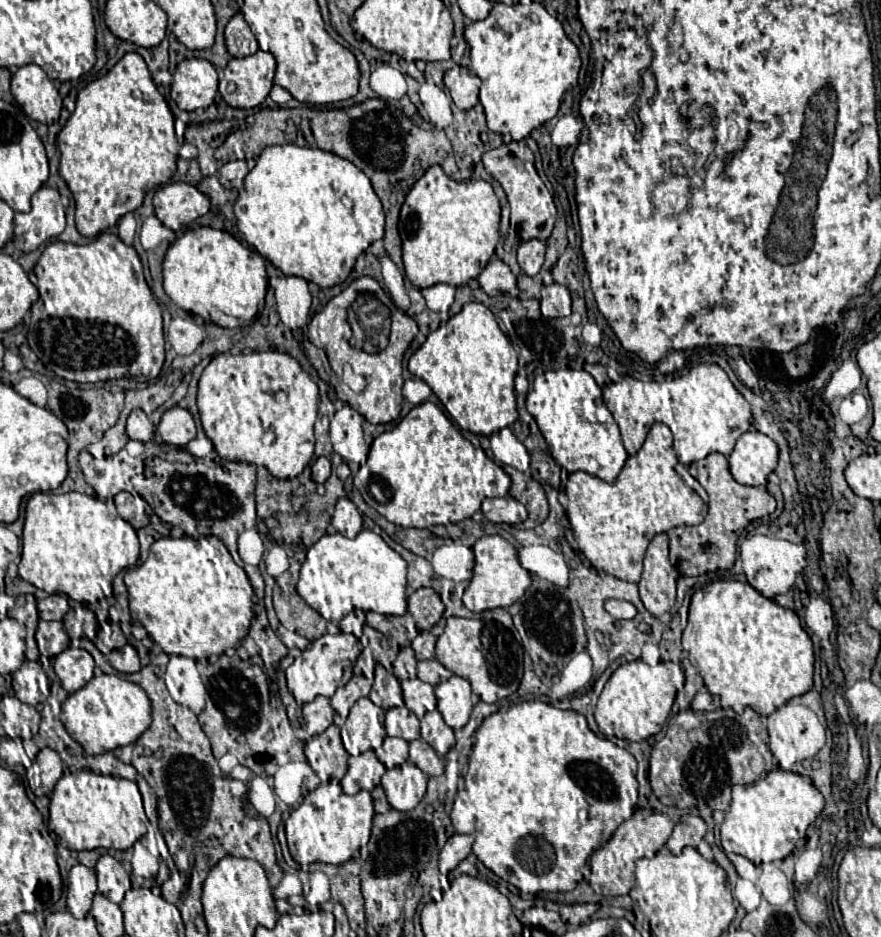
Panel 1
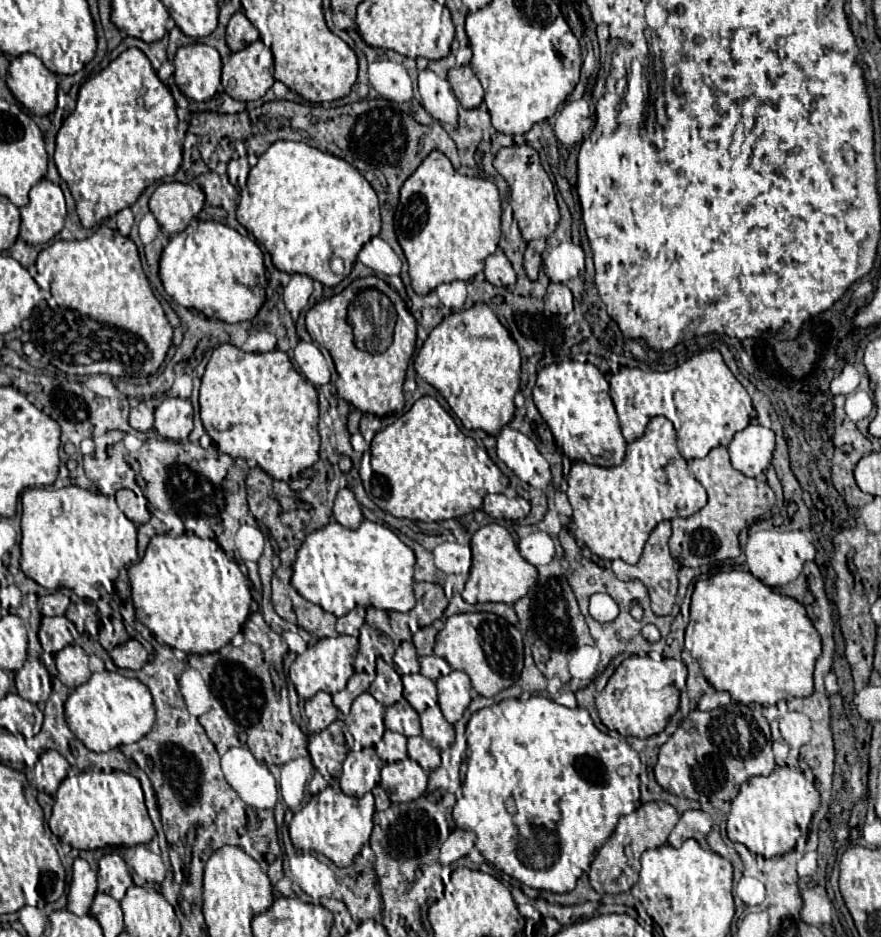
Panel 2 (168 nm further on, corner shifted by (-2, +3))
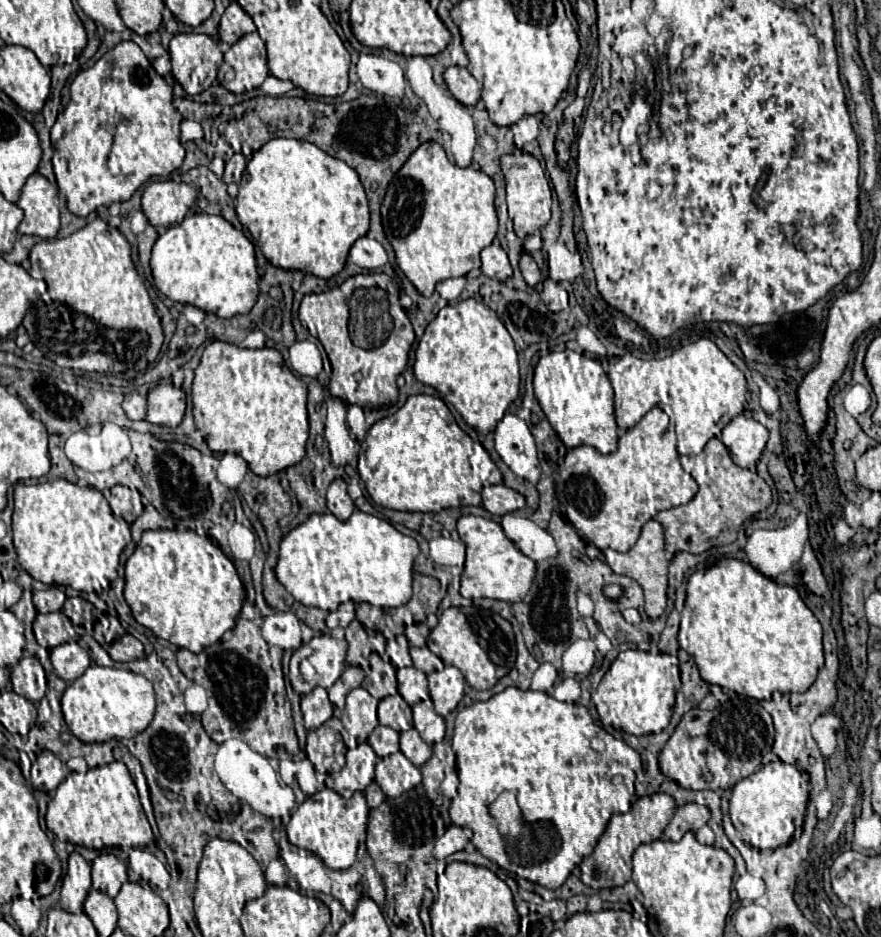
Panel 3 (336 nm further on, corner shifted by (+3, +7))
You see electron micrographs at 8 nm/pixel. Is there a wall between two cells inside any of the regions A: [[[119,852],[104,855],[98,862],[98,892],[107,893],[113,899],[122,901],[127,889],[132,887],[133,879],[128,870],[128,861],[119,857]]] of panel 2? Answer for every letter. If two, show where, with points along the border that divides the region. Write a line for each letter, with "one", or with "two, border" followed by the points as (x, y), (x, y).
A: one

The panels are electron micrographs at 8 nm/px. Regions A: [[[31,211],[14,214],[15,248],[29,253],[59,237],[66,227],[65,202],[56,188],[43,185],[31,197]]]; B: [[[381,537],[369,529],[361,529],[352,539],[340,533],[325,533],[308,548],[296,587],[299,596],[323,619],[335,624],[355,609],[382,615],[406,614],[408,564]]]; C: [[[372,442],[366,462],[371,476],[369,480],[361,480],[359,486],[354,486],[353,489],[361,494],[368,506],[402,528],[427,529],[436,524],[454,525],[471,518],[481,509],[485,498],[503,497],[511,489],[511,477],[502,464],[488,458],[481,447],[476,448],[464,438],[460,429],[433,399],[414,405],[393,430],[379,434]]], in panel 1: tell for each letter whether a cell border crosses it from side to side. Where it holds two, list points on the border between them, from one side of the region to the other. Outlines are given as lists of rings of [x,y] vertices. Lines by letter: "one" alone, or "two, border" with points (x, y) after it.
A: one
B: one
C: one

